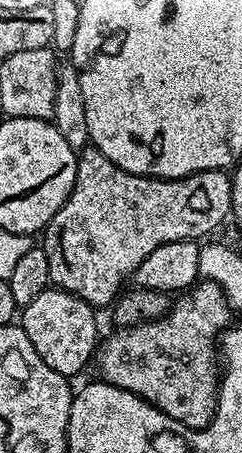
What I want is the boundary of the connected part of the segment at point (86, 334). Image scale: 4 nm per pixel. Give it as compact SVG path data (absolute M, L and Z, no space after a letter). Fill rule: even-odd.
M50 288L39 292L31 304L24 306L19 314L19 325L27 332L27 340L35 344L35 352L43 356L44 362L55 368L55 372L72 379L73 374L79 373L88 362L90 365L98 353L97 314L98 311L79 296Z

